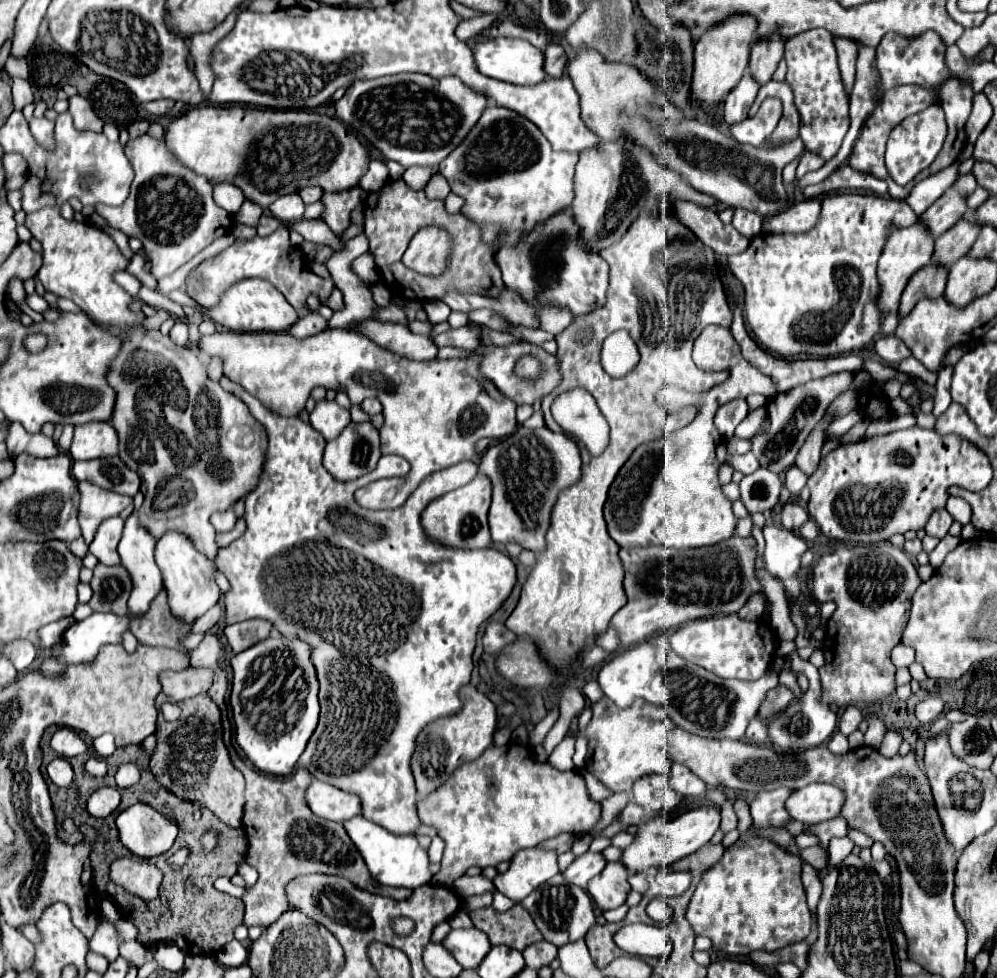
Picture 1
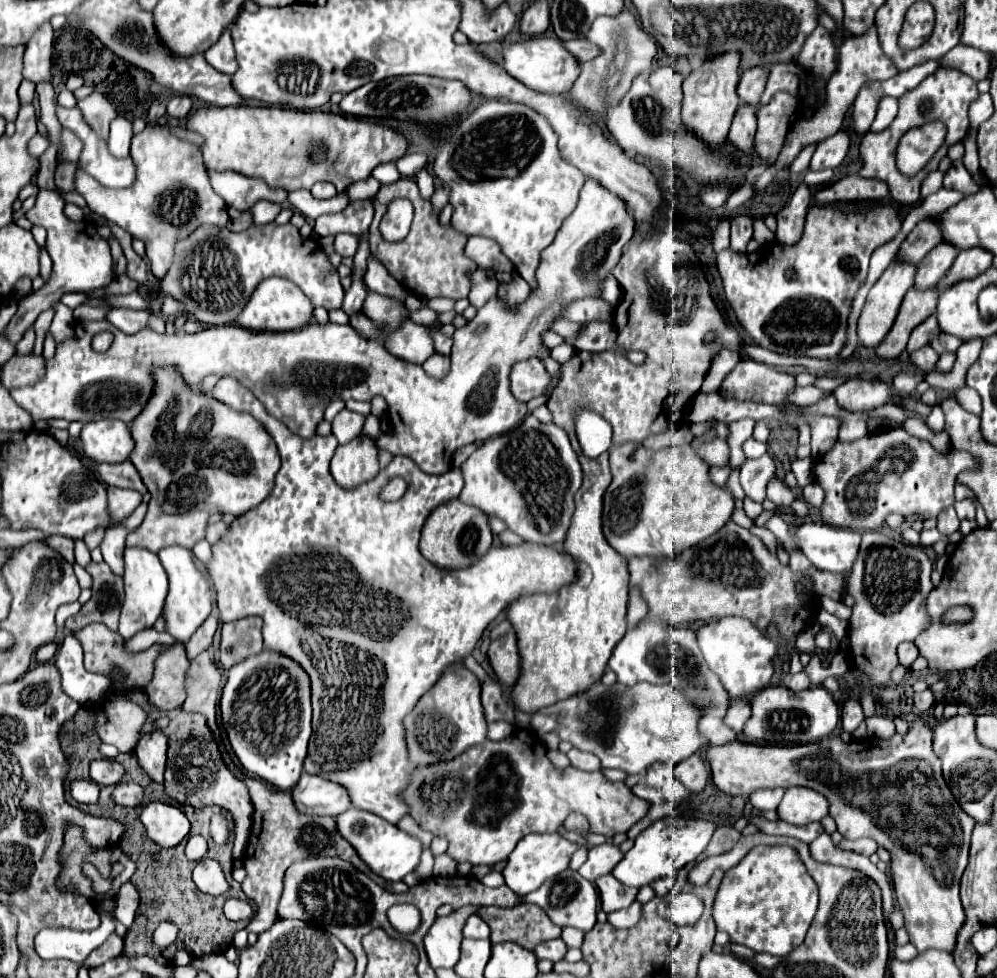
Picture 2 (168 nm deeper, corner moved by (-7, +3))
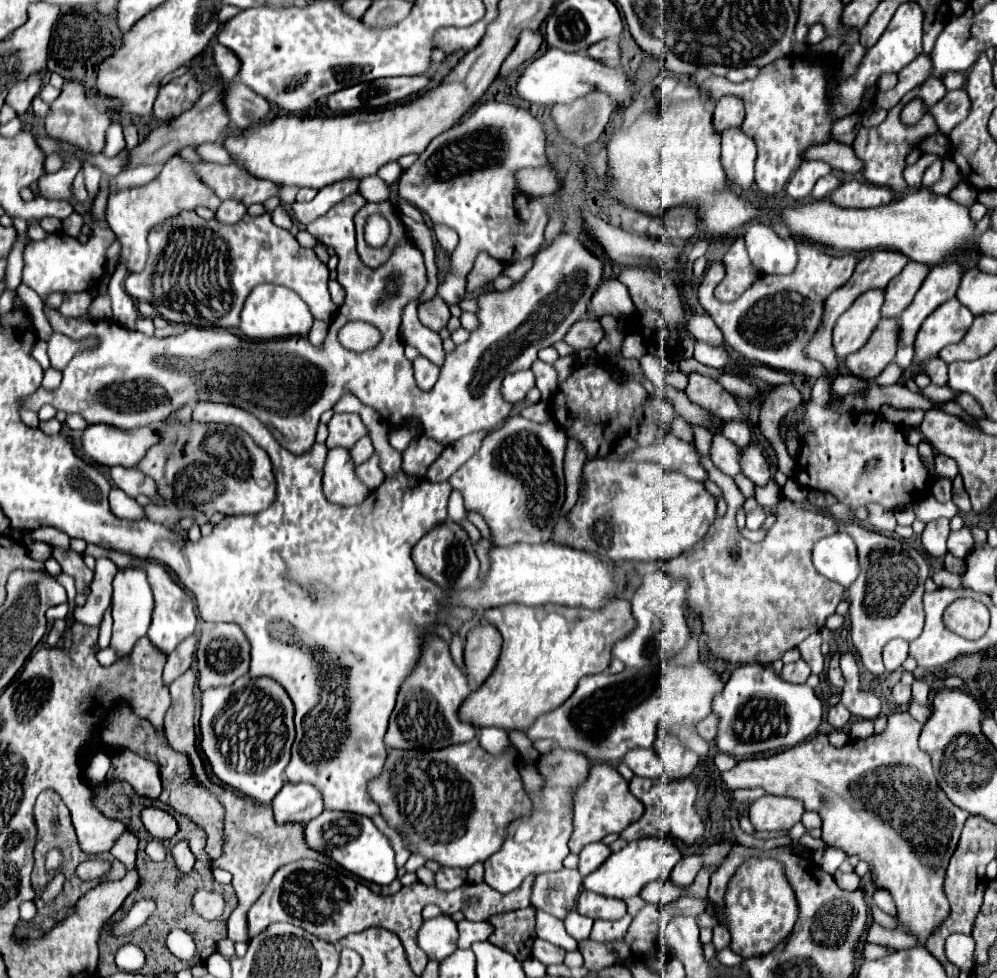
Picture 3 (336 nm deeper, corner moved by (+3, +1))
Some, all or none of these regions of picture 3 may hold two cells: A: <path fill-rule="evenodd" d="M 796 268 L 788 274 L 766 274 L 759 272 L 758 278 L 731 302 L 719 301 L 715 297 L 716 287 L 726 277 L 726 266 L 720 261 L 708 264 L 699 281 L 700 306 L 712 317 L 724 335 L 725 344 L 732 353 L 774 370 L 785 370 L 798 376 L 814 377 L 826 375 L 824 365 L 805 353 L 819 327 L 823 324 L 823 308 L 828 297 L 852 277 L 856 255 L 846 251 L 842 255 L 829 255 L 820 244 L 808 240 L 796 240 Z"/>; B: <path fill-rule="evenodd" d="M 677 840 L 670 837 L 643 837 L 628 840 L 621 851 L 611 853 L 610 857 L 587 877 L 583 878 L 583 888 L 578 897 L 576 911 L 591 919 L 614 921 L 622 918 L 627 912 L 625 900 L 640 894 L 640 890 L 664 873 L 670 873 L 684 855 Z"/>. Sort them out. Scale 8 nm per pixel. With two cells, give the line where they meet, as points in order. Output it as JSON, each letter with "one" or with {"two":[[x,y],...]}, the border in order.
{"A":"one","B":{"two":[[583,888],[604,895],[624,900]]}}

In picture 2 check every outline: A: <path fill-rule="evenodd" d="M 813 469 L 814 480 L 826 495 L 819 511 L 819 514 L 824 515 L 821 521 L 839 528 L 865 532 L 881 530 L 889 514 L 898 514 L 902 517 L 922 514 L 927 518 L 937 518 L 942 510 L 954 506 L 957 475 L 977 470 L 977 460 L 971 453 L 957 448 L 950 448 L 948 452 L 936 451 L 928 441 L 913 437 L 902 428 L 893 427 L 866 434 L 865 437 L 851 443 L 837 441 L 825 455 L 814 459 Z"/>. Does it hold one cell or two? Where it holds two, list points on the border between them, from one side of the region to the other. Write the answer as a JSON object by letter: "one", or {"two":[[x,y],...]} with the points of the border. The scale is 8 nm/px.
{"A":"one"}

